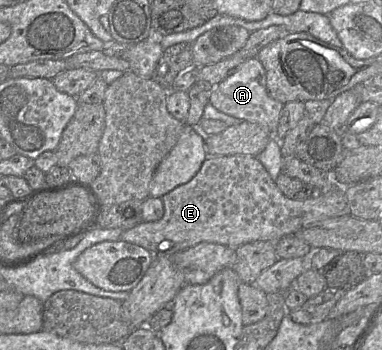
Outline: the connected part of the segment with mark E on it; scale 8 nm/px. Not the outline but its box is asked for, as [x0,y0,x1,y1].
[120,155,348,258]

